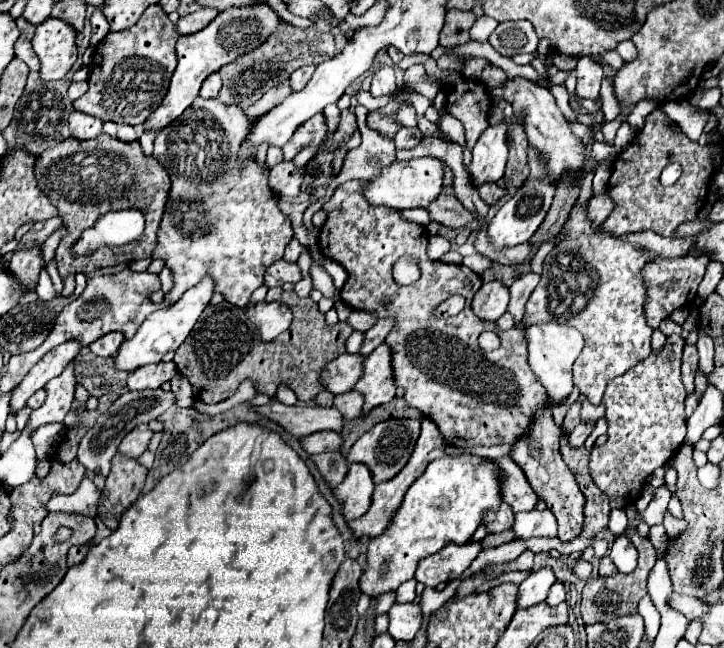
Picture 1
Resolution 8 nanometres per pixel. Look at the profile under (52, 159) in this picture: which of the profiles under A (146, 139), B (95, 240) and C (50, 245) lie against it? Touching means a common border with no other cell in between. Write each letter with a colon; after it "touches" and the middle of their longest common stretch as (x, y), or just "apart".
A: touches (142, 151)
B: touches (107, 245)
C: touches (59, 240)

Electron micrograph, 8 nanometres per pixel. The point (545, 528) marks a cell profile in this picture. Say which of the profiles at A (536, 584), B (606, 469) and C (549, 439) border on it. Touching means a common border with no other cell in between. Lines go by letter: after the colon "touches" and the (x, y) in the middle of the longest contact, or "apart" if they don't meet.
A: apart
B: apart
C: touches (555, 519)

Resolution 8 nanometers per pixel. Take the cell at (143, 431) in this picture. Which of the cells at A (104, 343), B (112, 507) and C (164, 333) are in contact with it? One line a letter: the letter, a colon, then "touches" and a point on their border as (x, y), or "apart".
A: apart
B: touches (127, 455)
C: apart

